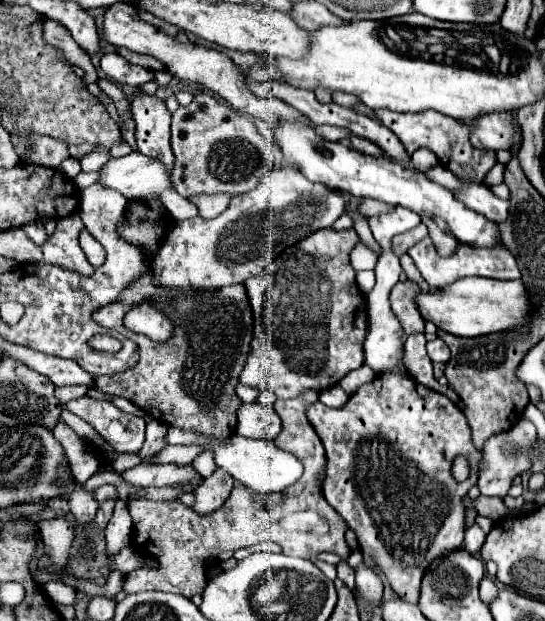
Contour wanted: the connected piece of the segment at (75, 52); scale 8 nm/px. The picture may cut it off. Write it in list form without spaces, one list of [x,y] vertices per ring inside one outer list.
[[[48,20],[48,22],[44,24],[44,40],[46,40],[48,44],[60,48],[60,50],[64,52],[64,56],[72,60],[74,66],[80,66],[80,68],[86,72],[84,84],[98,80],[96,66],[92,64],[90,56],[74,42],[74,38],[72,38],[72,34],[66,30],[66,26],[62,26],[60,22]]]

